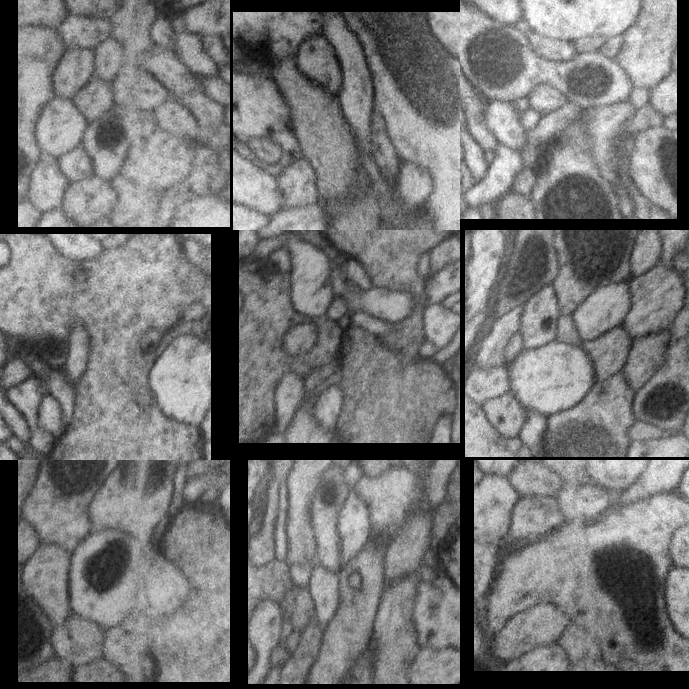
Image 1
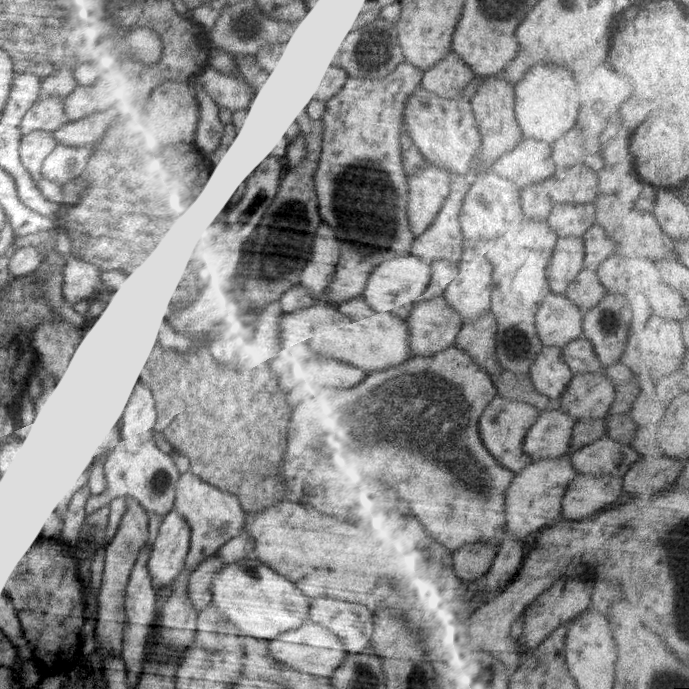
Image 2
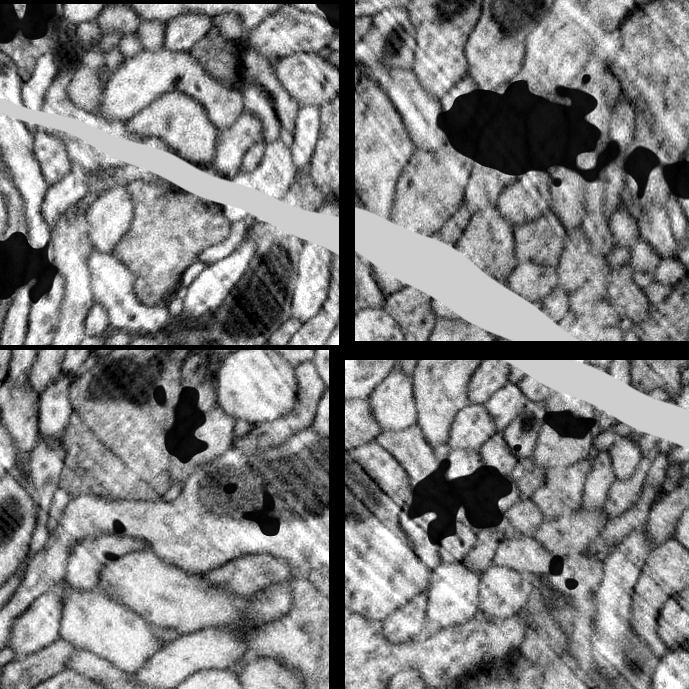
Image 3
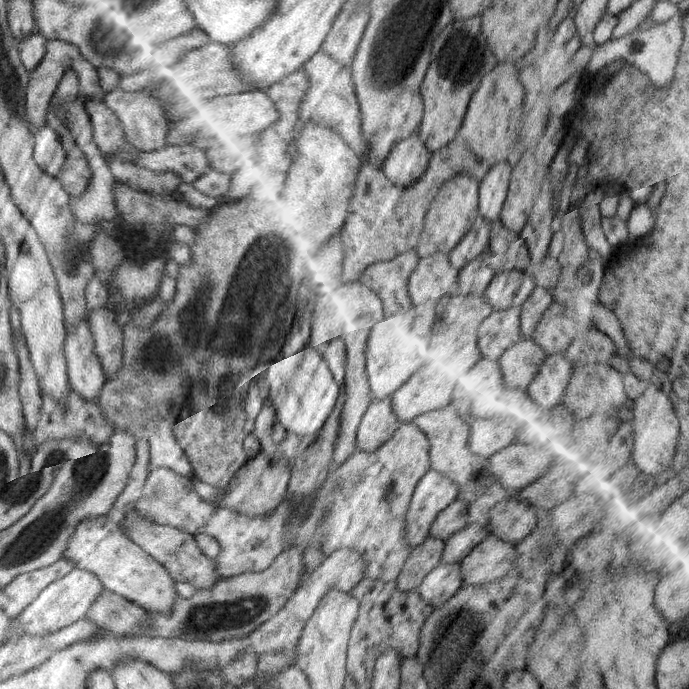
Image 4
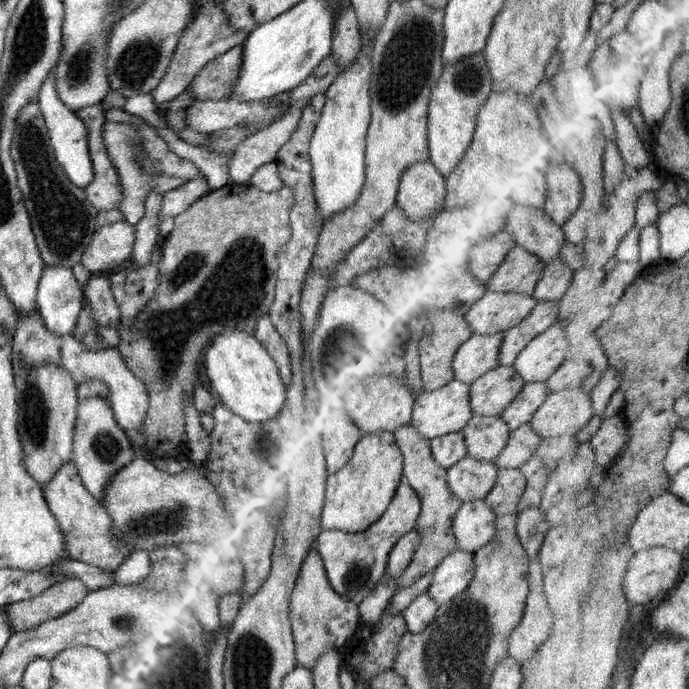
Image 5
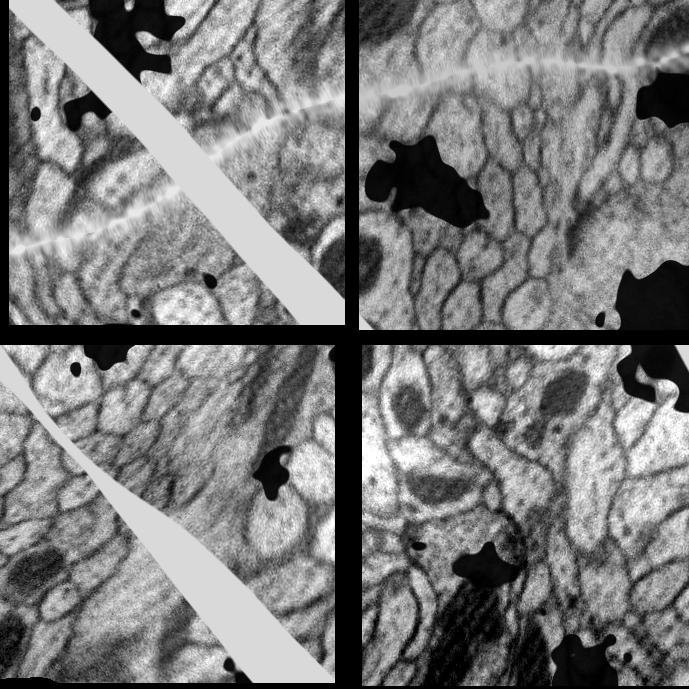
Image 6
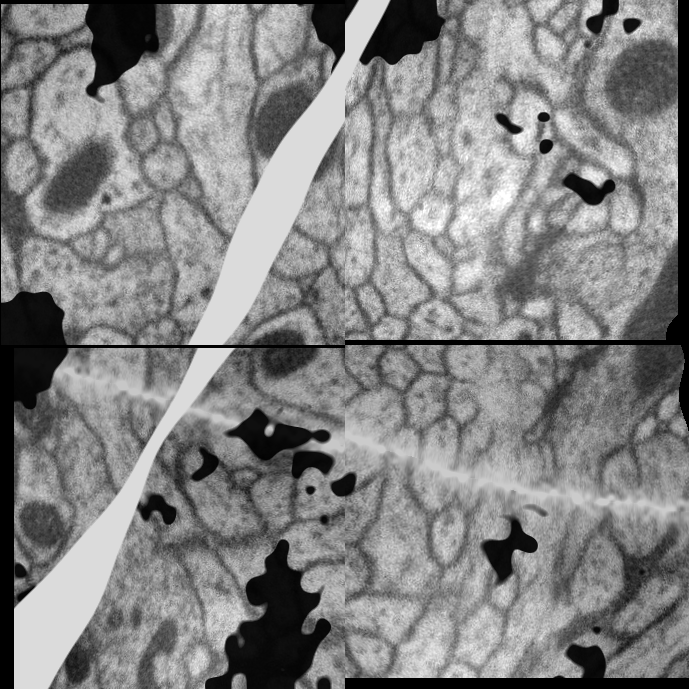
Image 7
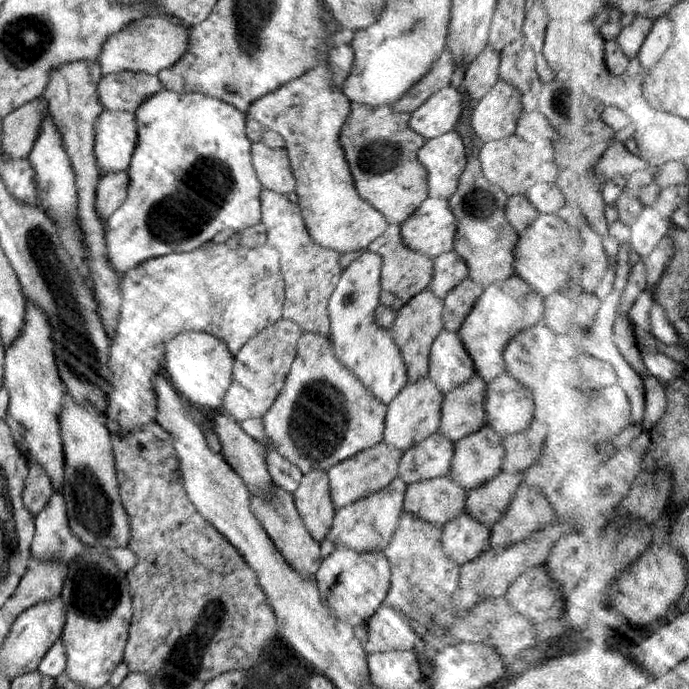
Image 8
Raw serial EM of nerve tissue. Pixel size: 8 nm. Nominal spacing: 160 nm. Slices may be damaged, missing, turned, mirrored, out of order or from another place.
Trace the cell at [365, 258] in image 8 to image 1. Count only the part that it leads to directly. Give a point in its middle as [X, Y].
[606, 308]

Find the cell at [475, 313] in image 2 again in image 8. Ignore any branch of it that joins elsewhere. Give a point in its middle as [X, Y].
[319, 419]

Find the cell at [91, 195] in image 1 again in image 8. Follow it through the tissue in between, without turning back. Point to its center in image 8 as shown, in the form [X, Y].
[438, 502]

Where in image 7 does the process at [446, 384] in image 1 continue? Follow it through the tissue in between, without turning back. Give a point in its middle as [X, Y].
[140, 231]

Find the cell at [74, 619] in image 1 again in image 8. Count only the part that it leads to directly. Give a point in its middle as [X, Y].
[451, 271]

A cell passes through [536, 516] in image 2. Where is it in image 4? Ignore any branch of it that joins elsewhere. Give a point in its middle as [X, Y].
[443, 582]

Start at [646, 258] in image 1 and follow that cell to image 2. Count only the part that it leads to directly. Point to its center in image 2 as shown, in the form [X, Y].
[429, 189]

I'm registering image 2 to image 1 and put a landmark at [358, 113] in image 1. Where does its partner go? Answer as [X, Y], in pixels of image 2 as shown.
[412, 524]

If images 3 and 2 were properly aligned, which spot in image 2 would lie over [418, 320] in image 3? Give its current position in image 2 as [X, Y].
[445, 253]

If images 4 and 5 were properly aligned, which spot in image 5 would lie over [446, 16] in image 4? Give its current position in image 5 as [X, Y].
[459, 23]

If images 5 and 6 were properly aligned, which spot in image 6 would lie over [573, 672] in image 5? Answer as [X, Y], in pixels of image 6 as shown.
[150, 635]

